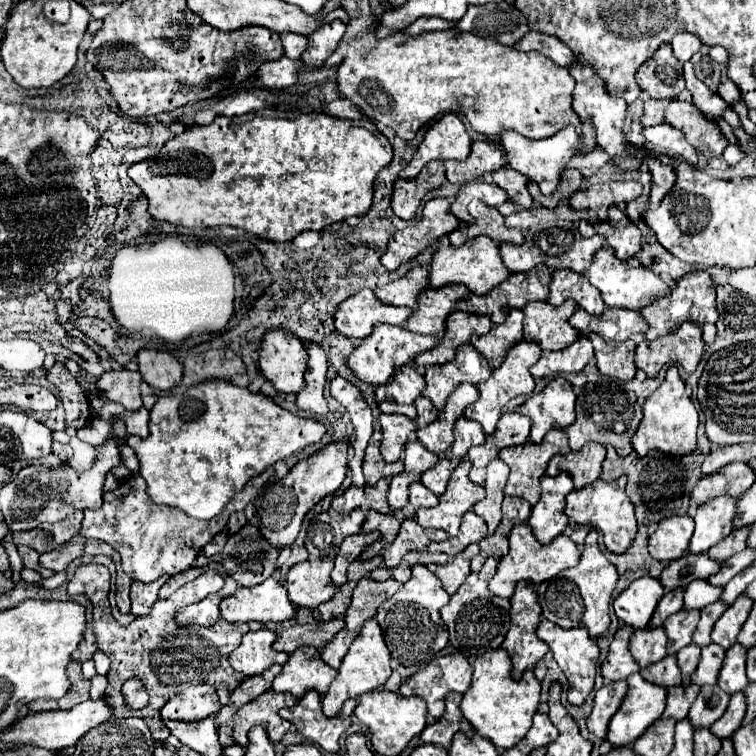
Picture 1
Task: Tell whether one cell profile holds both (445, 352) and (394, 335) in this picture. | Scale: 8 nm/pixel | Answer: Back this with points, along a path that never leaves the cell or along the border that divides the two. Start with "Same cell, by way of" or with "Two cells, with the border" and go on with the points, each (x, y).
Two cells, with the border (413, 365), (414, 360), (420, 354), (429, 352), (430, 350), (436, 348), (436, 346), (439, 346), (439, 339)

